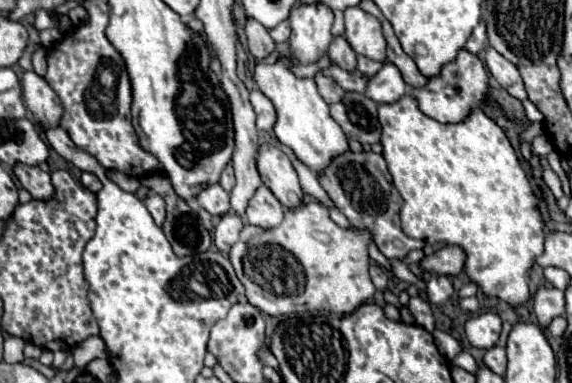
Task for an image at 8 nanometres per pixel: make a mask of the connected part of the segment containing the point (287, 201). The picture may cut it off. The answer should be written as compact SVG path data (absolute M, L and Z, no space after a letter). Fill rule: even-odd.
M263 143L257 151L257 171L265 187L281 201L281 205L293 209L301 205L303 189L299 185L297 171L293 169L289 157L271 143Z

